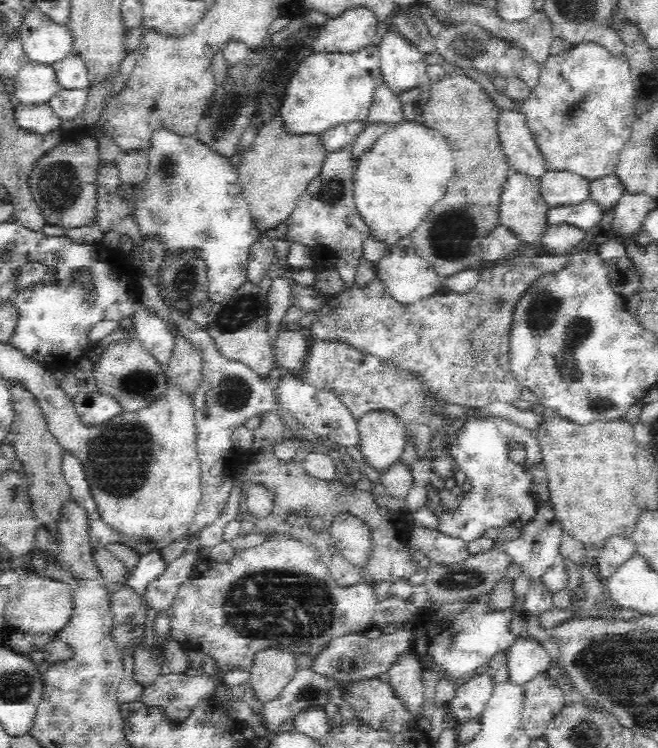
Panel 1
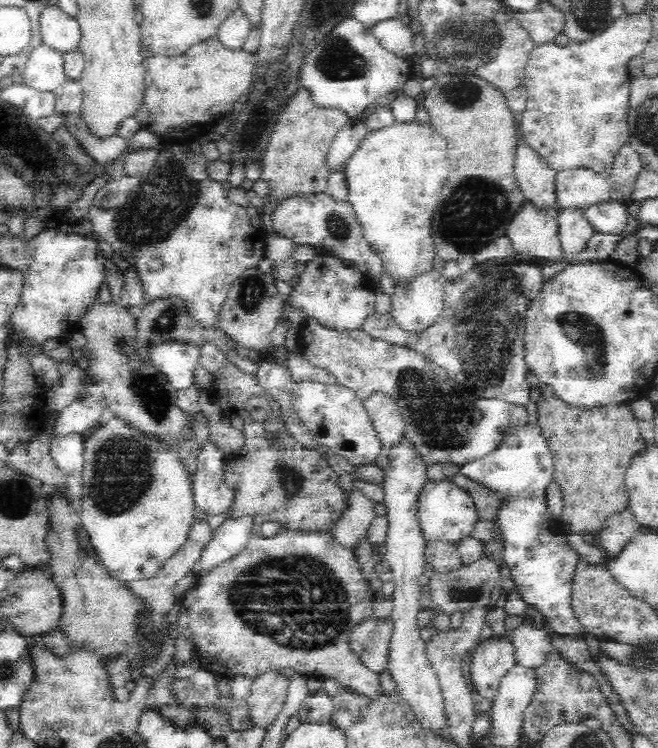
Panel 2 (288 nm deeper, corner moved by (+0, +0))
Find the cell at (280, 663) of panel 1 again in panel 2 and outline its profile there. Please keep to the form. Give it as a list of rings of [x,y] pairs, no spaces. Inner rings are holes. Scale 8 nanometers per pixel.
[[[268,670],[256,676],[250,696],[246,698],[252,714],[252,724],[270,728],[288,698],[290,682],[292,680],[282,676],[278,670]]]

